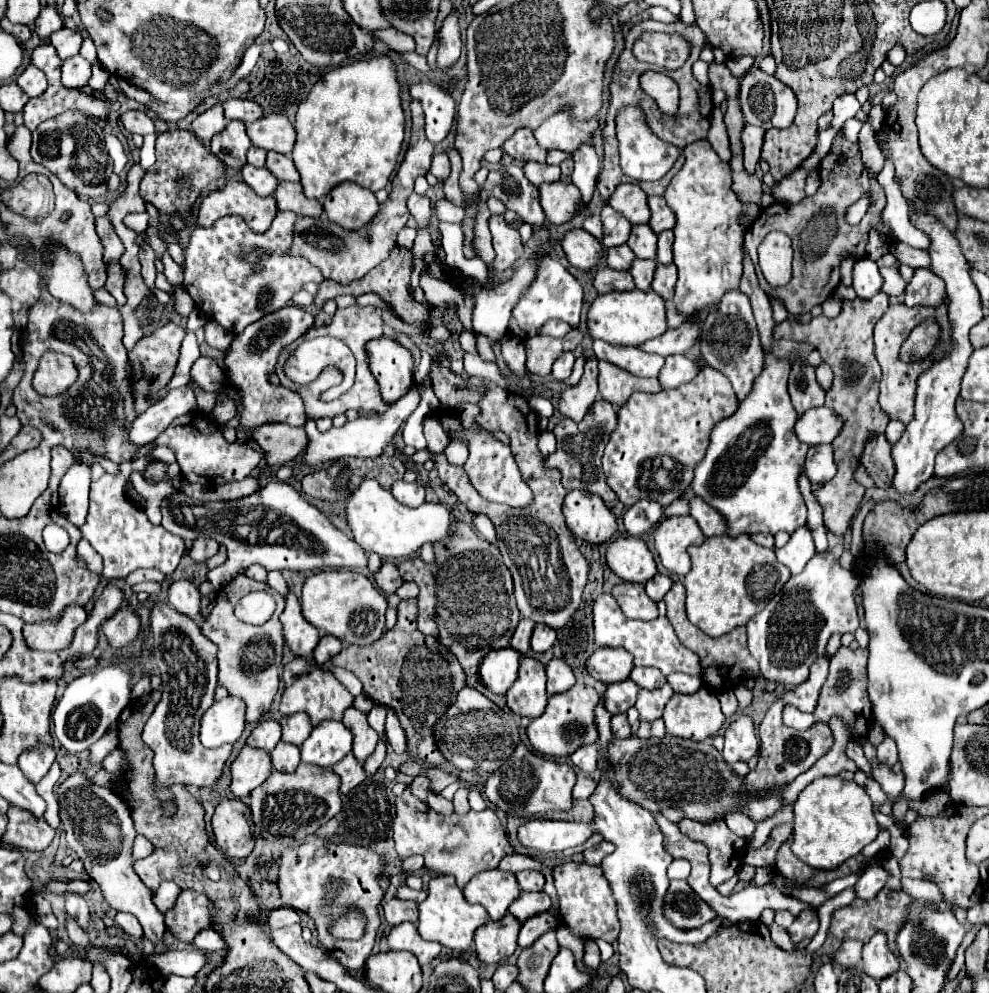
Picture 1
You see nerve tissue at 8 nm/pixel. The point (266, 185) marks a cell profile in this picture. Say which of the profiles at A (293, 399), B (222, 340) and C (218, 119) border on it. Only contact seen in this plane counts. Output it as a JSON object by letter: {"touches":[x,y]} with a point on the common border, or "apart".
{"A":"apart","B":"apart","C":"apart"}

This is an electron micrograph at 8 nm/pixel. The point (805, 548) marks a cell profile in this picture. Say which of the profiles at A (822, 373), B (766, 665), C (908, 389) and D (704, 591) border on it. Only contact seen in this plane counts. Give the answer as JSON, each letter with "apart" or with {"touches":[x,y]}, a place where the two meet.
{"A":"apart","B":{"touches":[804,567]},"C":"apart","D":{"touches":[781,562]}}

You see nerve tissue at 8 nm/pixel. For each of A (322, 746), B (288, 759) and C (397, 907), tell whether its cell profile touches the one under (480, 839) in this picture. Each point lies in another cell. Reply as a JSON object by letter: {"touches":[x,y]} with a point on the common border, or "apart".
{"A":"apart","B":"apart","C":"apart"}

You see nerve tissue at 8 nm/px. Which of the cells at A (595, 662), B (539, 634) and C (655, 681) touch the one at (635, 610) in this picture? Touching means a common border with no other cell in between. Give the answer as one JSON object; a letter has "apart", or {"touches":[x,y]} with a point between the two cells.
{"A":"apart","B":"apart","C":"apart"}

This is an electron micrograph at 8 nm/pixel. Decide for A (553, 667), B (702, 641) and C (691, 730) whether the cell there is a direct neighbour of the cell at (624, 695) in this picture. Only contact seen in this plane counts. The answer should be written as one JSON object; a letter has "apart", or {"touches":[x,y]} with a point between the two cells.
{"A":"apart","B":"apart","C":"apart"}

